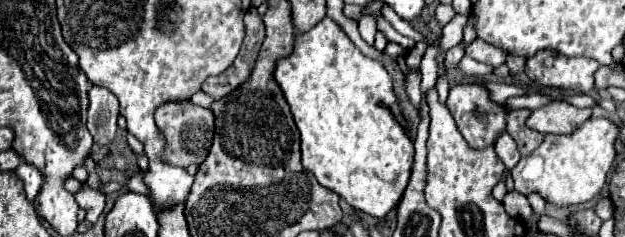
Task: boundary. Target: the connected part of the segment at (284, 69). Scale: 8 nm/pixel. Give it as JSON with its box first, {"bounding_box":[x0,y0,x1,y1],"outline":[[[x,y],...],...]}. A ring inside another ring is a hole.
{"bounding_box":[275,16,413,218],"outline":[[[325,16],[309,32],[295,36],[293,52],[277,60],[275,80],[299,128],[305,168],[353,208],[377,218],[385,216],[401,200],[409,182],[413,146],[403,130],[405,120],[383,64],[363,56],[343,28]],[[383,104],[389,104],[393,112]]]}

